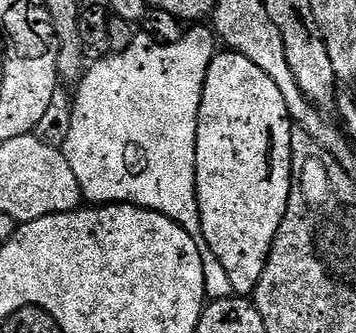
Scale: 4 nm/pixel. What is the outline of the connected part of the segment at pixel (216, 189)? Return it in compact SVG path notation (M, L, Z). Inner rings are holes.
M232 51L224 55L225 61L214 59L211 63L201 92L195 147L195 187L203 239L207 239L207 247L211 247L215 259L223 263L231 278L234 294L249 299L256 294L259 279L263 279L269 252L273 250L287 211L291 183L295 180L291 151L291 135L295 126L279 87L275 87L275 83L271 83L255 63L251 63L251 59Z

